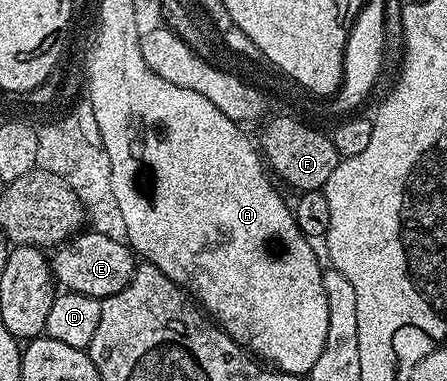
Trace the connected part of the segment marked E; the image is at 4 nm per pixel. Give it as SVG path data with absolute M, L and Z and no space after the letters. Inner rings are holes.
M94 231L79 233L58 246L54 253L51 257L54 280L68 292L91 295L100 301L118 294L133 278L137 266L136 256L128 244Z

